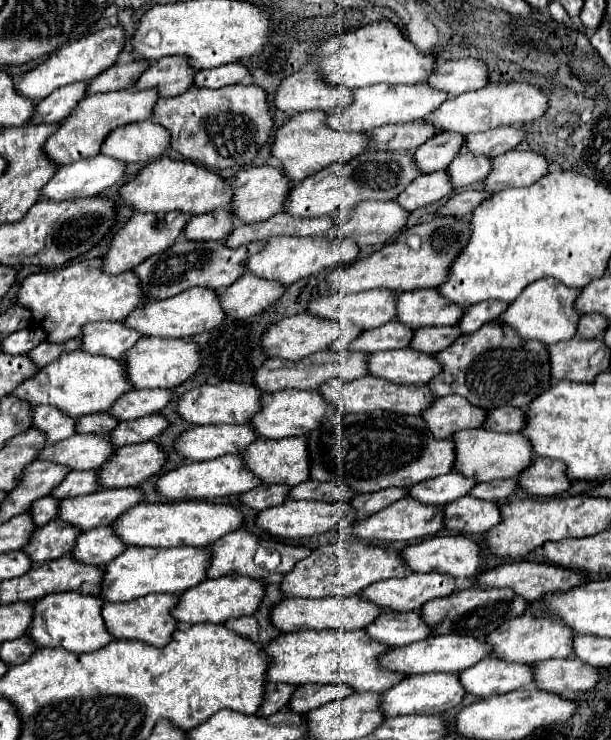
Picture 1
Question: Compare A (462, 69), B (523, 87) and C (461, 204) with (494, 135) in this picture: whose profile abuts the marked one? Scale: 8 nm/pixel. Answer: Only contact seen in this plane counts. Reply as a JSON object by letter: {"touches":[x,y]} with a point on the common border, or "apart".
{"A":"apart","B":{"touches":[495,127]},"C":"apart"}

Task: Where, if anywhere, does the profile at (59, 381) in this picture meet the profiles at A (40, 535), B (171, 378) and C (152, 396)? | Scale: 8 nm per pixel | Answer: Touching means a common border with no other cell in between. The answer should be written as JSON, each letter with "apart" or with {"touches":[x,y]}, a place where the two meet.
{"A":"apart","B":{"touches":[127,373]},"C":{"touches":[119,397]}}

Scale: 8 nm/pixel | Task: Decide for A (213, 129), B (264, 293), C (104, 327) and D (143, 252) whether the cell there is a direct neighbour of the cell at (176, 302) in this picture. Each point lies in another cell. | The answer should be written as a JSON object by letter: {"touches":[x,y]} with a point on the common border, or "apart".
{"A":"apart","B":{"touches":[222,306]},"C":{"touches":[135,328]},"D":"apart"}

